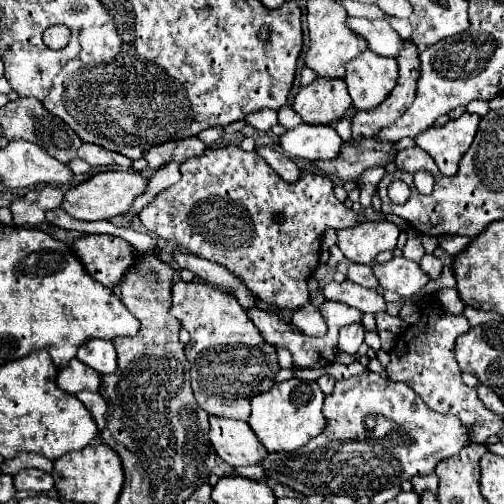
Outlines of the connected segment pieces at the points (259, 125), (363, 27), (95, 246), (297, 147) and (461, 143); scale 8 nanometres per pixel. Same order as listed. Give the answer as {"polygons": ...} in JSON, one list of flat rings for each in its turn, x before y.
{"polygons":[[[263,109,263,111,257,111,253,115,247,115,245,121,249,125,253,125,255,129,259,129,259,131,269,131,275,123,279,123,279,117,277,117,277,111]],[[349,17,349,29,369,41,369,49,383,57,397,57,405,39,391,27,389,21,369,21]],[[87,235,75,241,73,251,77,251,89,275,105,287,119,285,137,261,133,247,113,235]],[[301,123,281,135,281,147,287,151,287,155,309,161,335,159,341,153,343,139,331,125]],[[463,113,459,119,447,121,443,127,429,127,415,141,427,151,443,175,455,175,457,163,469,149,481,117,475,113]]]}

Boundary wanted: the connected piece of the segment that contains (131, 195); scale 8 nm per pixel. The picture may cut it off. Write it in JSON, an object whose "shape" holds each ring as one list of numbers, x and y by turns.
{"shape":[[103,171,93,175,89,181,71,187,65,193,61,209,65,209,69,215,75,219,83,221,97,221,97,219,111,219,113,215,127,213,131,203,147,191,149,181,141,173,131,173,131,171]]}

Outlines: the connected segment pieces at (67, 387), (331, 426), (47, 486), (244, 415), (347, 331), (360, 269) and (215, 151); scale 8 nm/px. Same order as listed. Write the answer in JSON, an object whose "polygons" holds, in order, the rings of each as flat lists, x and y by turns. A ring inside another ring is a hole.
{"polygons":[[[71,359,69,367,59,369,57,375,57,387,63,391,69,391,71,395,77,395,79,391,101,391,101,373,93,371,89,365,81,363,79,359]],[[377,373,337,381,333,393,325,397,323,411,327,417,327,425,321,435,317,435,297,451,267,455,267,459,261,463,267,479,273,479,277,483,281,481,283,485,289,485,303,495,319,493,323,497,349,495,351,499,371,499,375,493,401,485,415,475,429,475,439,461,461,453,461,449,471,443,471,427,463,425,457,415,441,415,429,409,411,387,407,387,405,383,383,379]],[[25,469,25,471,19,471,15,477,13,477,13,485,17,491,35,491,35,493,45,493,45,491,51,491,55,481,49,473,45,471,37,471,37,469]],[[177,281,173,285,171,295,173,295,173,303,171,303,169,313,191,335,189,345,185,345,185,355,191,365,191,387,193,387,197,403,213,417,247,421,251,415,251,399,259,393,269,391,275,385,275,375,281,371,279,361,275,357,277,349,263,339,261,331,249,319,247,311,235,299,229,299,225,291,217,291,215,287,209,287,201,281,191,281,191,283]],[[363,325,343,327,339,331,339,349,345,351,345,353,349,353,349,355,357,355,359,345,363,343,363,333,365,333]],[[353,263,353,265,349,267,347,277,349,277,351,281,355,281,357,285,361,285,361,287,367,287,367,289,379,289,379,281,375,279,371,265,359,265,359,263]],[[229,145,229,147,209,147,209,149,205,149,203,155,193,157,193,159,181,163,181,175,183,175,183,177,181,177,179,183,171,185,171,187,165,189,163,193,159,193,159,195,139,213,141,223,143,223,149,231,157,233,159,237,163,237,163,239,167,239,167,241,173,241,177,247,181,247,181,249,185,249,185,251,189,251,189,253,193,253,193,255,197,255,197,257,203,257,203,259,209,259,209,261,215,261,215,263,227,267,227,269,233,271,237,277,245,279,245,285,251,287,251,291,253,291,261,301,267,301,267,303,271,303,271,305,277,307,277,309,299,309,299,307,303,307,303,305,309,301,307,281,313,277,313,273,315,273,315,269,317,269,317,265,319,265,321,239,323,239,323,235,325,235,329,229,345,229,345,227,357,227,357,225,359,225,357,213,355,213,353,209,347,209,341,201,335,199,335,195,333,195,333,181,331,181,327,175,317,175,317,173,313,173,313,171,301,171,299,179,293,181,293,183,289,183,289,181,281,179,255,151,245,153,245,151,241,151,239,147,235,147,235,145]]]}

